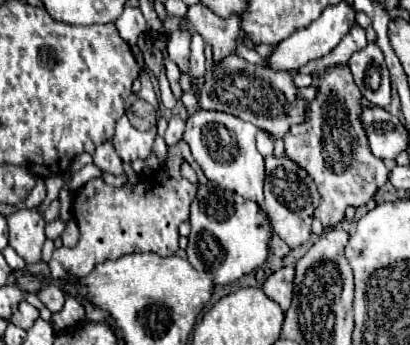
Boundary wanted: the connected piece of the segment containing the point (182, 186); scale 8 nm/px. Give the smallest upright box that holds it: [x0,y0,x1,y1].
[48,140,206,328]

